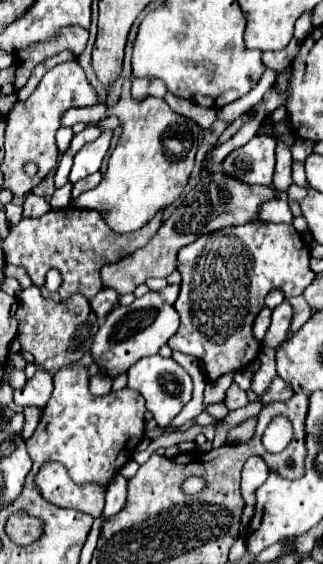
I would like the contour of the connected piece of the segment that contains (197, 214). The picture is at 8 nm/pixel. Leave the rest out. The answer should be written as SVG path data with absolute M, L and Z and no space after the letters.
M211 171L209 175L205 175L205 179L201 179L197 187L193 187L185 195L183 203L173 209L173 213L165 219L155 237L143 249L137 249L133 255L127 255L125 259L101 269L103 285L113 287L119 295L125 295L133 293L135 287L145 283L149 277L171 275L177 267L177 251L181 247L193 243L193 239L197 239L199 235L207 235L229 225L245 225L249 221L255 221L259 205L271 197L277 197L271 187L249 187L229 175L223 175L221 171Z

